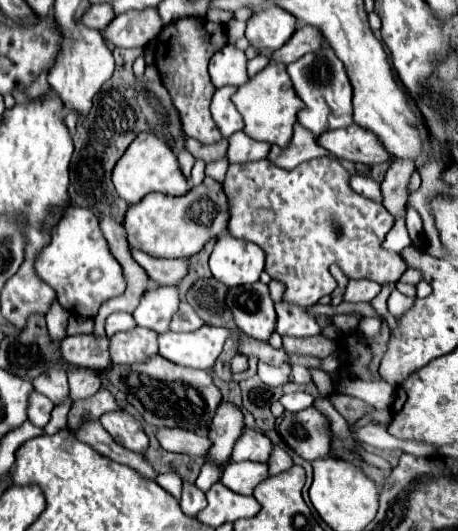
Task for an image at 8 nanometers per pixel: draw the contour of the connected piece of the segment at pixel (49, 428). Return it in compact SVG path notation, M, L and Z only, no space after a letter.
M69 396L67 400L63 400L63 404L57 404L53 408L53 416L51 416L49 424L45 426L45 434L55 434L55 432L59 432L67 424L67 412L69 412L71 404L73 404L73 400Z

